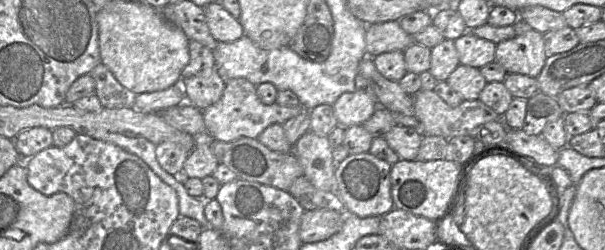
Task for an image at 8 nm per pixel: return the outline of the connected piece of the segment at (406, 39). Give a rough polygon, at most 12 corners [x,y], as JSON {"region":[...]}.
{"region":[[399,21],[368,25],[366,55],[404,51],[413,37]]}

